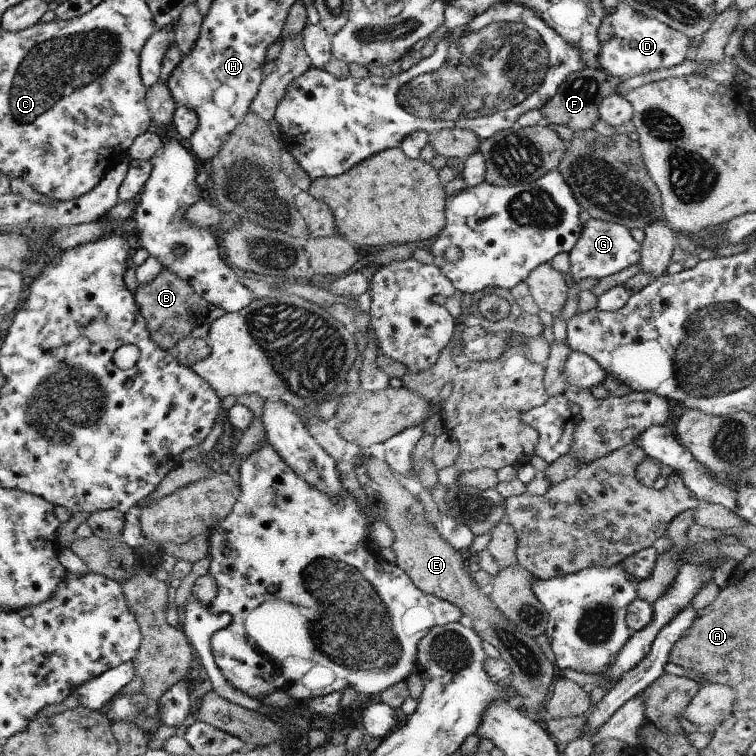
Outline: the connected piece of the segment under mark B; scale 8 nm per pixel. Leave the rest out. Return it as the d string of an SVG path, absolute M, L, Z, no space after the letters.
M162 268L147 284L138 284L132 295L139 308L139 314L145 320L149 338L164 351L172 351L176 342L188 336L196 326L210 325L215 319L226 314L225 310L205 302L187 282L169 272L167 268Z

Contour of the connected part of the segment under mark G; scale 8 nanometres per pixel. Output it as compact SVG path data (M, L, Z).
M588 219L582 225L579 238L575 242L575 246L568 252L571 281L583 280L583 278L605 278L609 274L615 274L624 268L629 268L629 265L637 264L640 259L639 243L637 243L629 229L624 226L610 223L604 220Z

